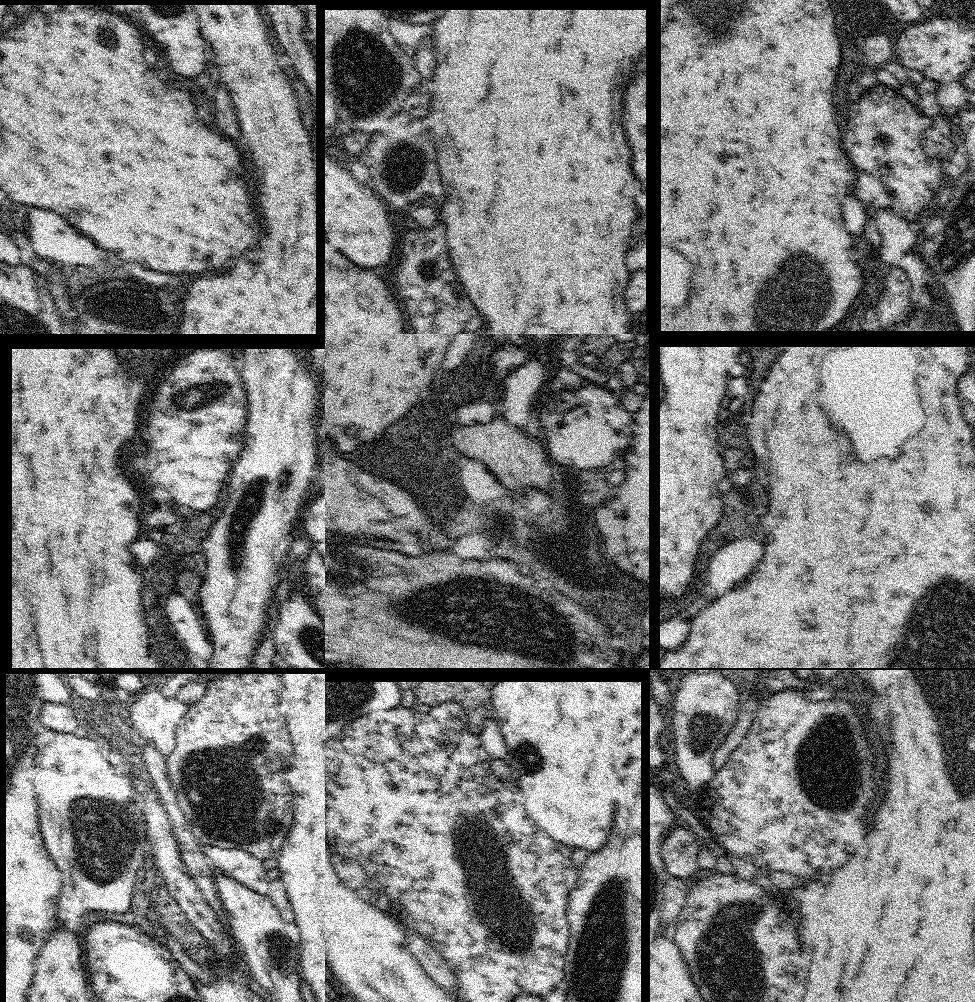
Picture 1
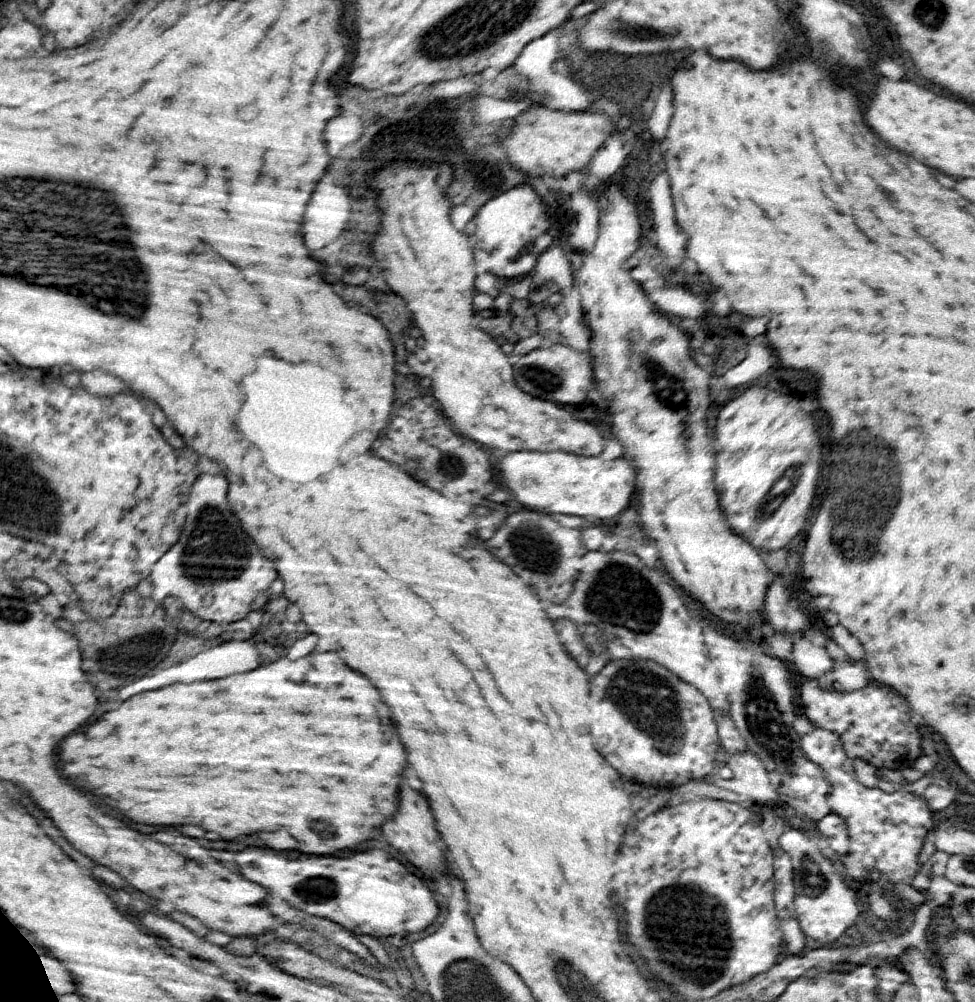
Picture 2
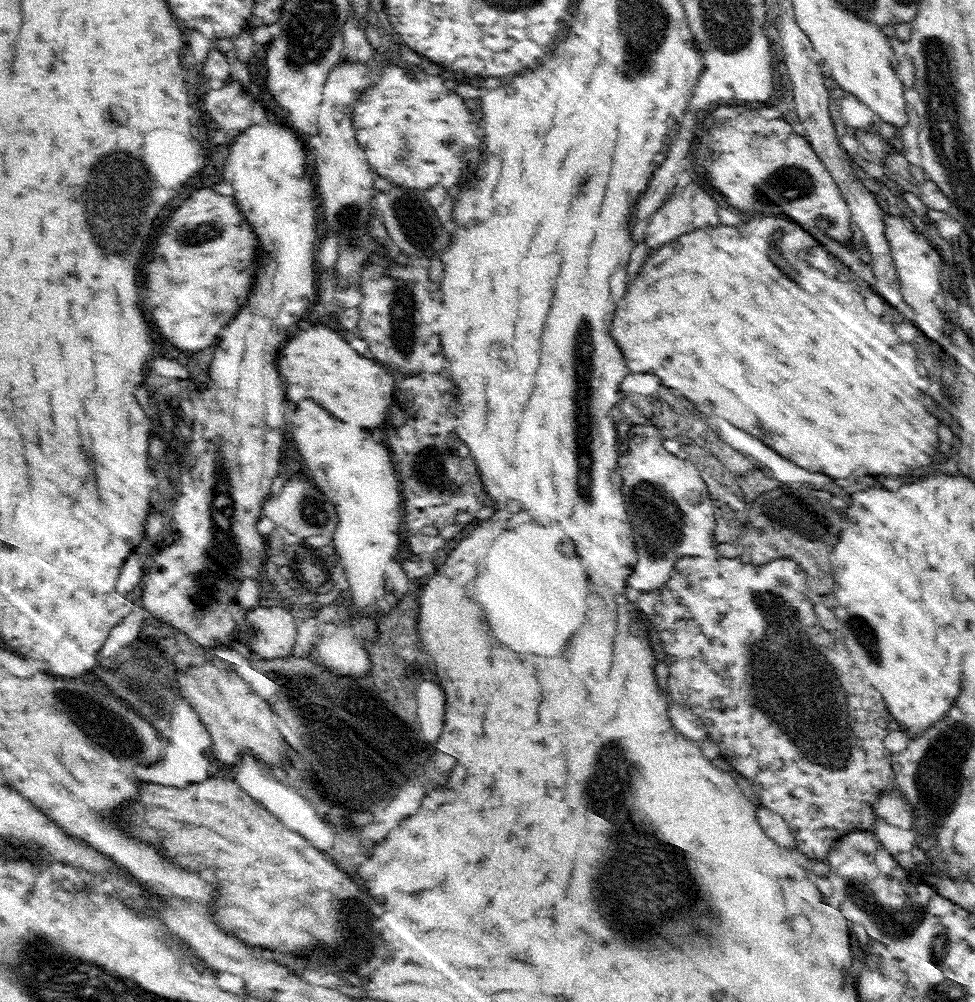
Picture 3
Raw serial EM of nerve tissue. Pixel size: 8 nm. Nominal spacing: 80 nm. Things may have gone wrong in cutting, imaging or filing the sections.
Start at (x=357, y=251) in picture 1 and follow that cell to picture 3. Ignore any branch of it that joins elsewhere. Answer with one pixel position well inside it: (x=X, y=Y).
(x=357, y=390)

